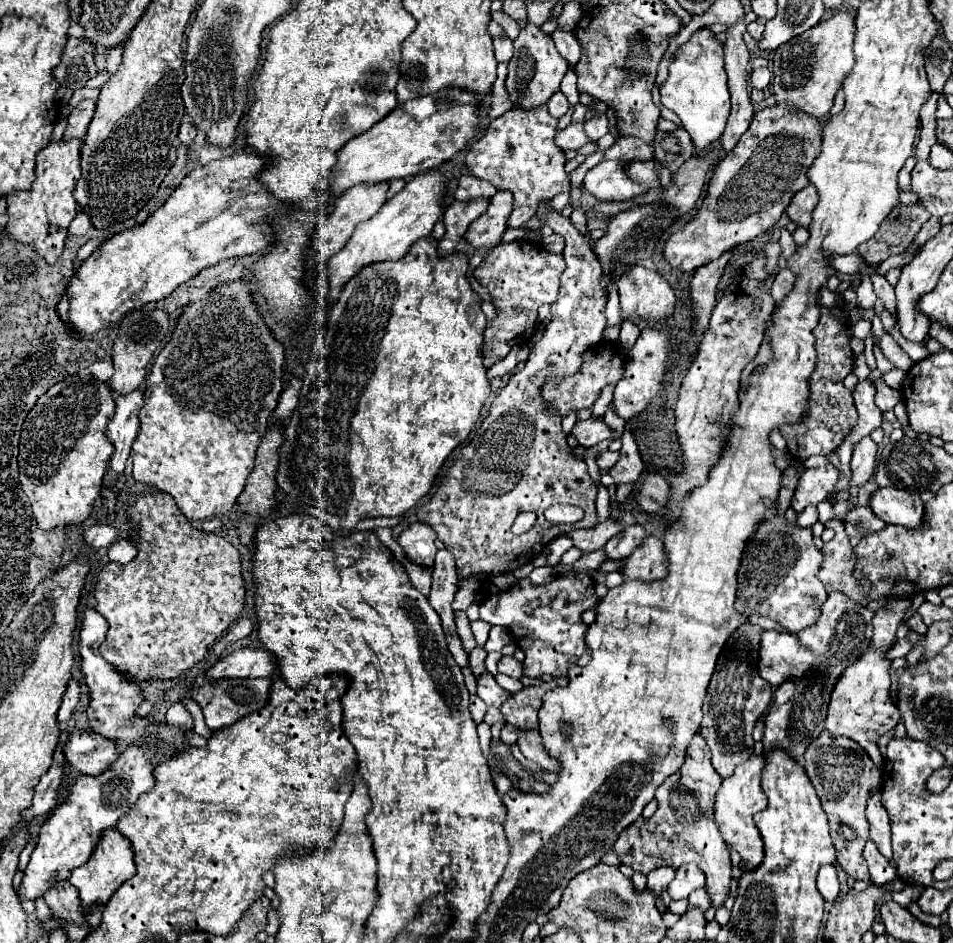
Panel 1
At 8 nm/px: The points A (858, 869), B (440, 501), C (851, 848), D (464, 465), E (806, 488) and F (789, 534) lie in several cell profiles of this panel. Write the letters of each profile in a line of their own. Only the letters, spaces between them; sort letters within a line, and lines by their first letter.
A C
B D
E
F

